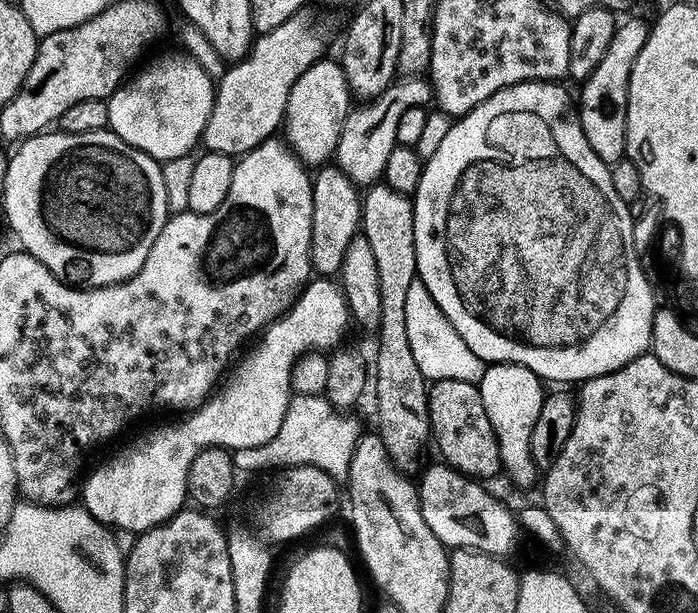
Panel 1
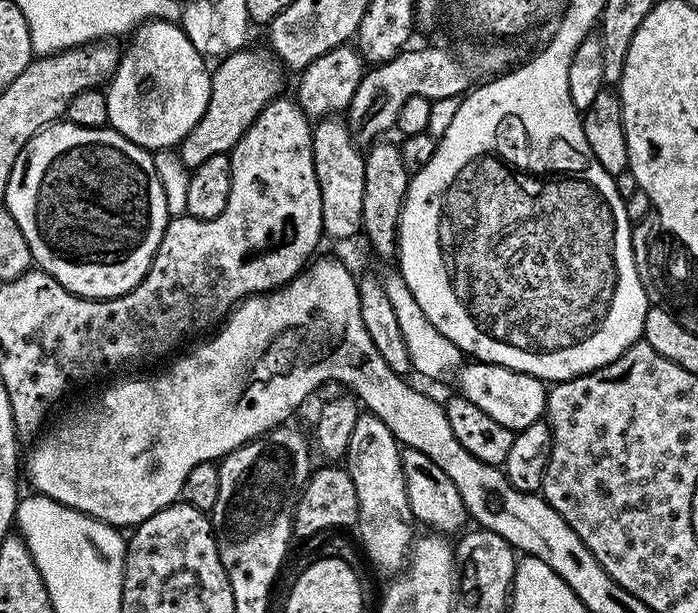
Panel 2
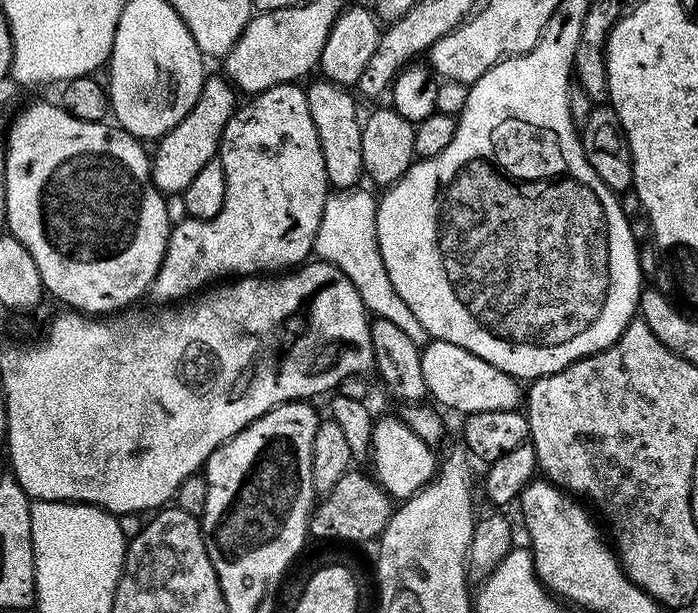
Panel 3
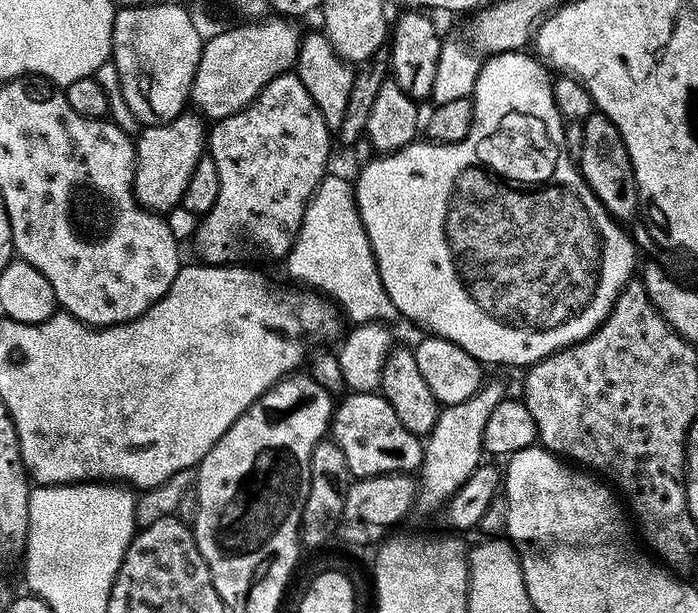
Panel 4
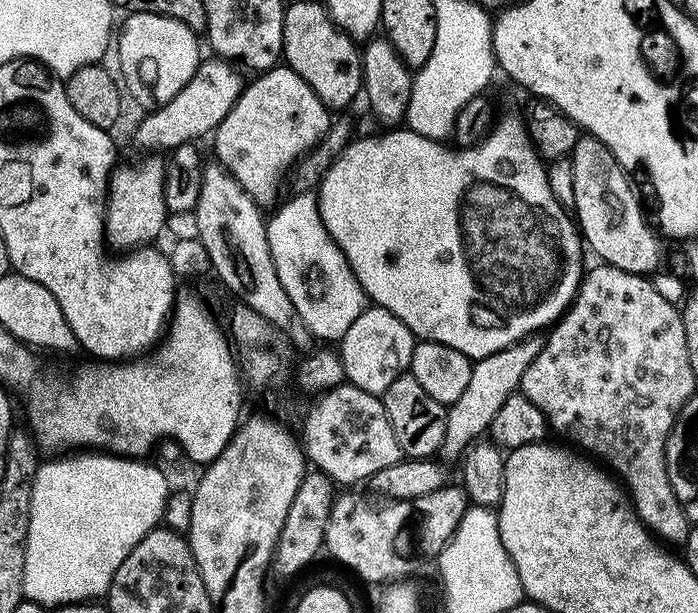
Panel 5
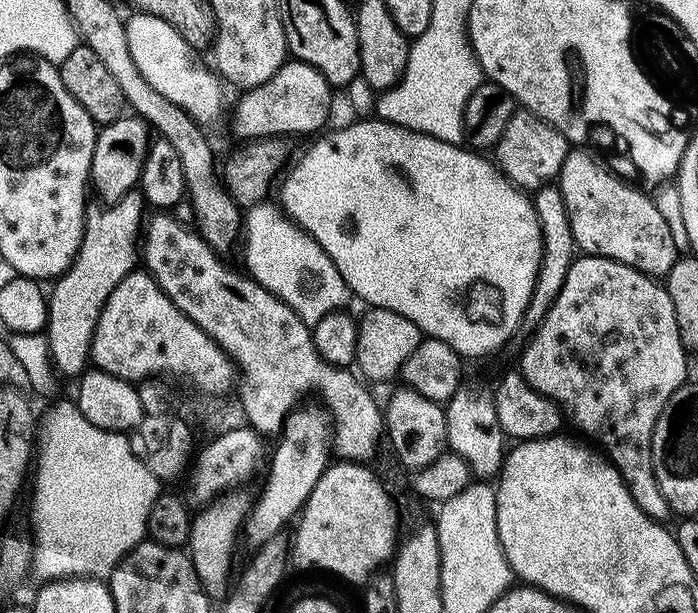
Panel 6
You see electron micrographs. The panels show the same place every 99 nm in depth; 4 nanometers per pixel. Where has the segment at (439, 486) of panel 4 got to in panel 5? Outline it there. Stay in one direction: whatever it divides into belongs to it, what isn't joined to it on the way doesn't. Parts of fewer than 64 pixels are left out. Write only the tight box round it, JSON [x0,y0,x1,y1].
[440,334,544,461]

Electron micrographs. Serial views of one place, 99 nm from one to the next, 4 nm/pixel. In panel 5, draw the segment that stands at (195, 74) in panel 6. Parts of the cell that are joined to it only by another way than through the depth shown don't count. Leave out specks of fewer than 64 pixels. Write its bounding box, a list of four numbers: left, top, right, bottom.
[119,12,198,103]

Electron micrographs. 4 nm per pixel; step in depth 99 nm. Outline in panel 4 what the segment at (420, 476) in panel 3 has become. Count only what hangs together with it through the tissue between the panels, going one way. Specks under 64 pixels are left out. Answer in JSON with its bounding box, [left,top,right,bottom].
[330,392,424,479]

